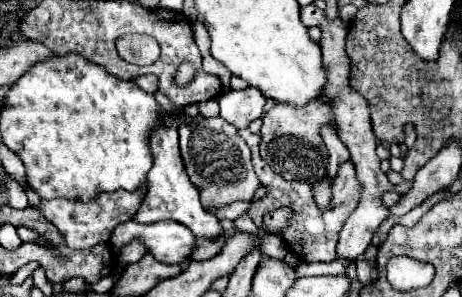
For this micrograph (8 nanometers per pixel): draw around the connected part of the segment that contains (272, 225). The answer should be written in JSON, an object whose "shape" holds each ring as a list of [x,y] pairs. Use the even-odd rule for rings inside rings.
{"shape":[[[278,209],[278,211],[274,211],[272,215],[264,217],[264,223],[266,223],[268,231],[270,231],[270,233],[274,233],[274,231],[278,231],[280,227],[288,225],[290,215],[292,215],[292,211],[290,211],[290,209]]]}

